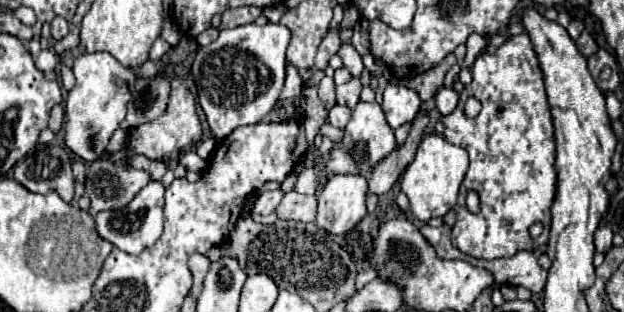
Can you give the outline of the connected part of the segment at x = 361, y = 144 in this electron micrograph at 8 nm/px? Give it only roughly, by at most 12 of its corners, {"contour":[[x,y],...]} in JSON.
{"contour":[[377,102],[353,110],[343,142],[319,174],[359,172],[395,146],[393,128]]}

